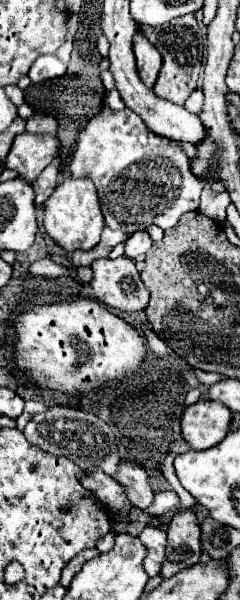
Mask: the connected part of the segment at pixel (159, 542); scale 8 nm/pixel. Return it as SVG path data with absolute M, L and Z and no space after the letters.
M145 527L143 533L139 535L139 539L143 541L143 545L149 551L147 559L145 559L145 571L149 577L155 577L155 575L159 575L161 561L165 557L167 533L163 529L157 529L157 527Z

